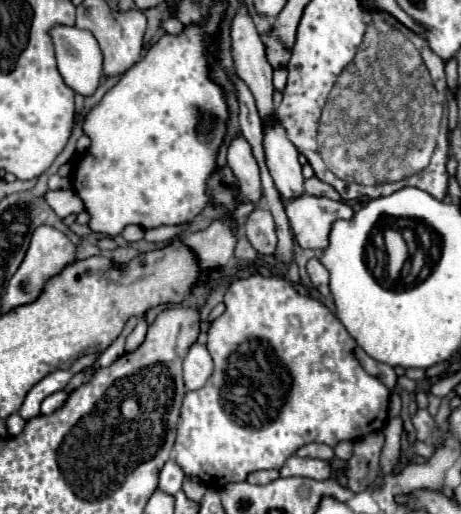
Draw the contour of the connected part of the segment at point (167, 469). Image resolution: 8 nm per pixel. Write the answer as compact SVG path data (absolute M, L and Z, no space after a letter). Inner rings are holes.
M170 459L164 465L164 469L160 471L160 483L158 483L158 487L166 489L166 493L174 495L174 493L178 493L182 489L182 481L184 481L182 467L174 459Z

